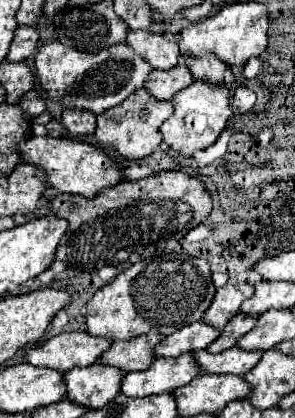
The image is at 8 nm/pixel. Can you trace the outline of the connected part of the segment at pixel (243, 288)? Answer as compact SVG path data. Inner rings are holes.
M239 282L239 284L225 284L217 290L215 300L211 302L207 314L205 314L205 322L211 324L217 330L223 330L225 324L237 316L241 312L241 304L243 300L251 298L255 292L255 288L247 282Z

